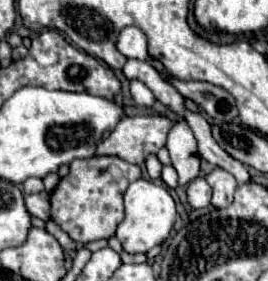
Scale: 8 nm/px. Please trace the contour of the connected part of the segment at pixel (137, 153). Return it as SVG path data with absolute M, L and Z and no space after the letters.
M160 115L122 117L116 129L96 147L96 155L114 155L128 163L144 163L146 155L158 153L166 145L166 135L174 121Z

